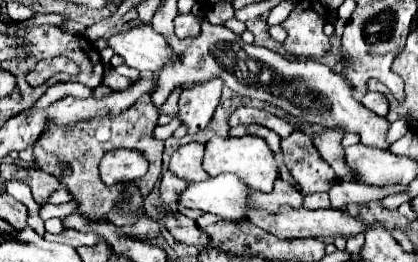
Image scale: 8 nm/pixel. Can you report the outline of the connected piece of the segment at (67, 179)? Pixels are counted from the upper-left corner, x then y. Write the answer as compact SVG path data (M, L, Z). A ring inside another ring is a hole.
M144 94L130 110L118 116L106 116L106 118L94 118L92 122L82 122L78 126L52 126L48 132L38 138L34 144L34 158L36 166L42 168L44 172L56 176L68 190L72 192L74 200L80 204L78 212L94 218L94 220L106 220L106 214L114 210L116 206L124 208L126 202L120 196L122 186L104 186L102 180L98 178L98 162L104 156L104 152L114 150L114 148L132 148L144 154L148 160L150 168L144 178L136 180L136 184L142 190L142 196L148 196L148 192L154 188L154 184L160 178L160 168L162 168L162 150L164 142L152 138L152 130L158 124L158 108L152 104L150 94Z

